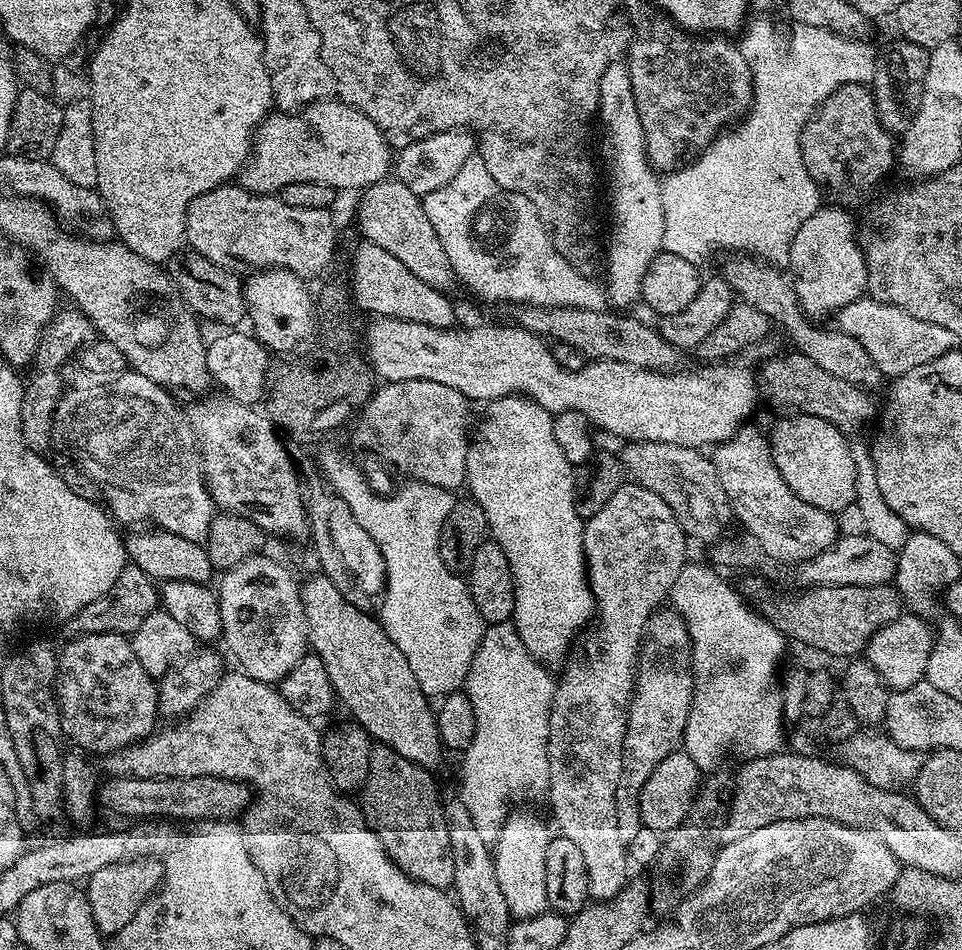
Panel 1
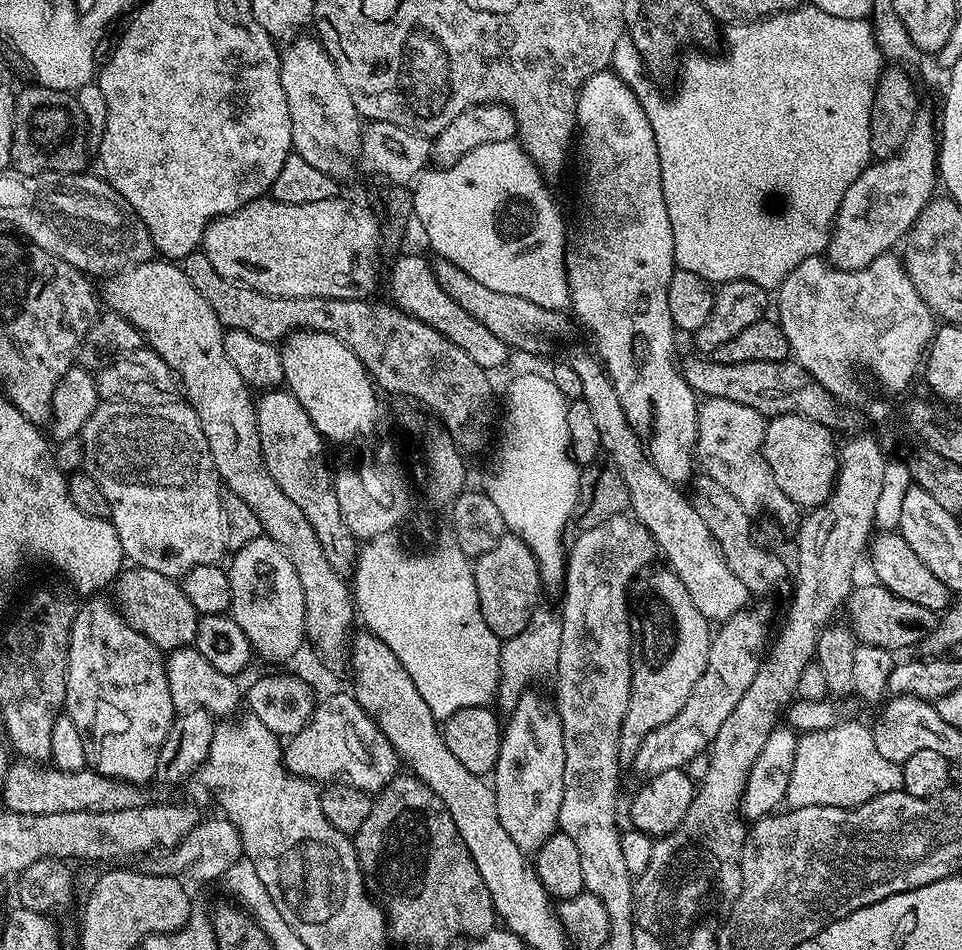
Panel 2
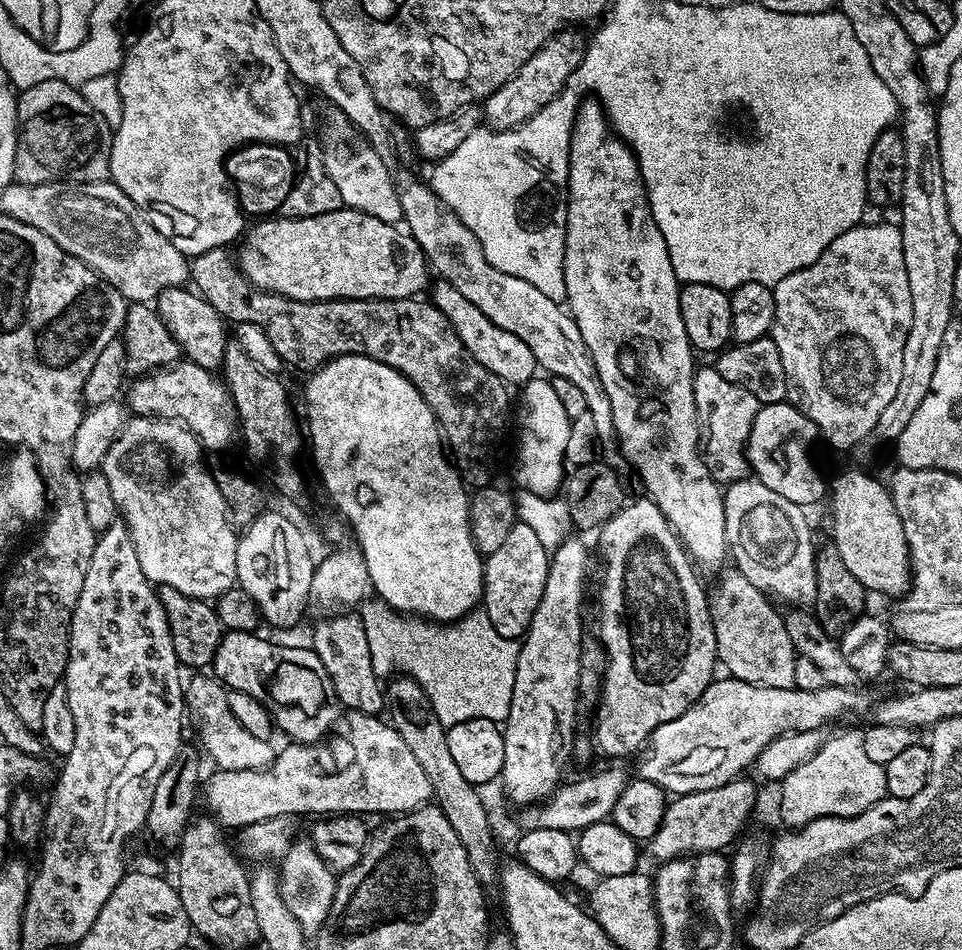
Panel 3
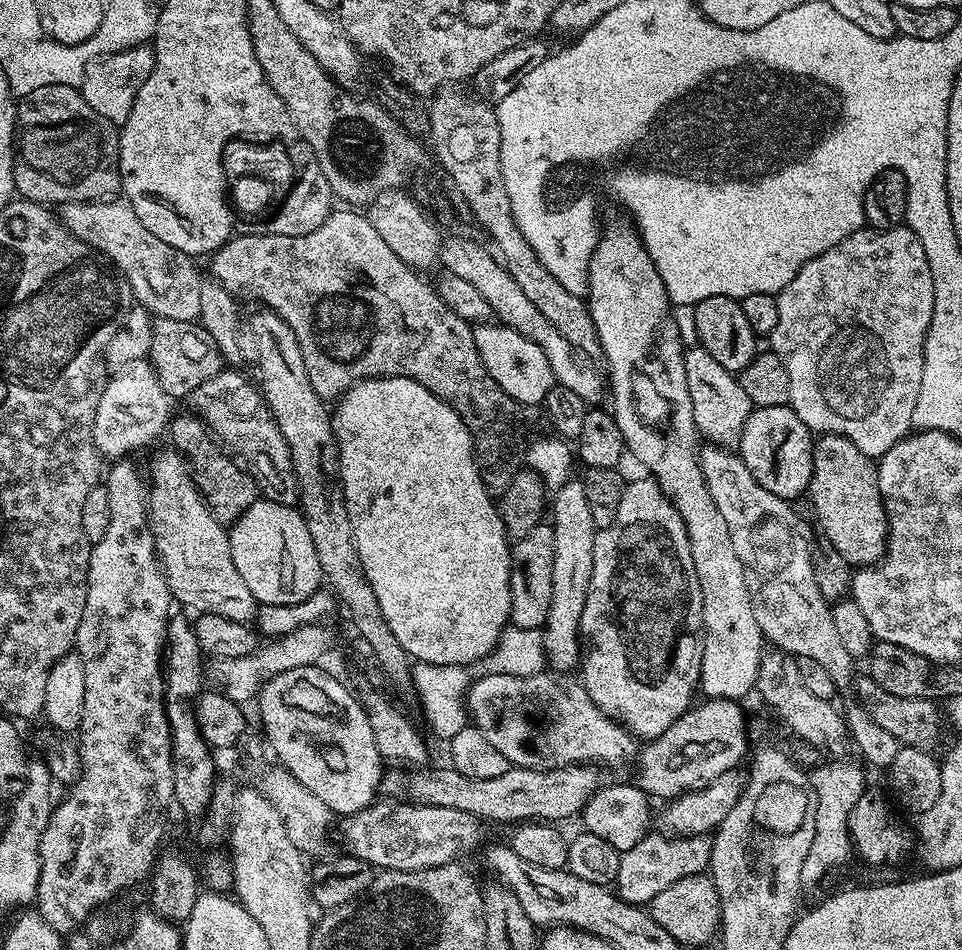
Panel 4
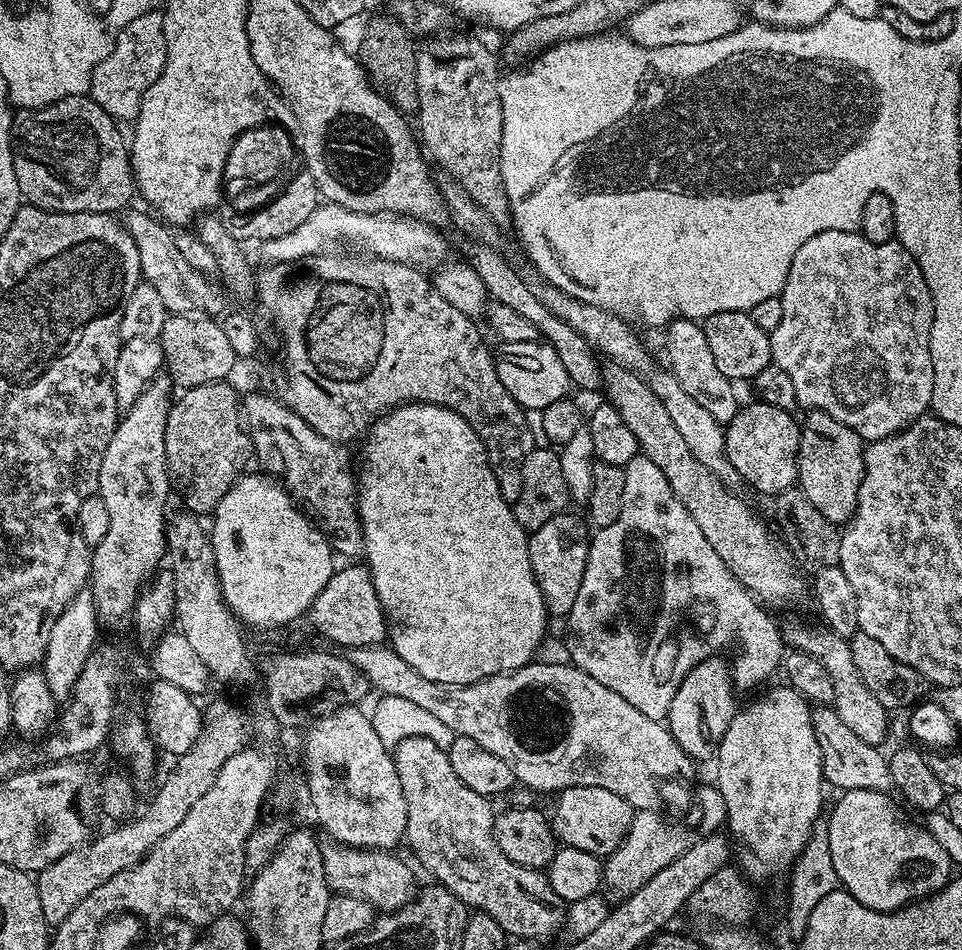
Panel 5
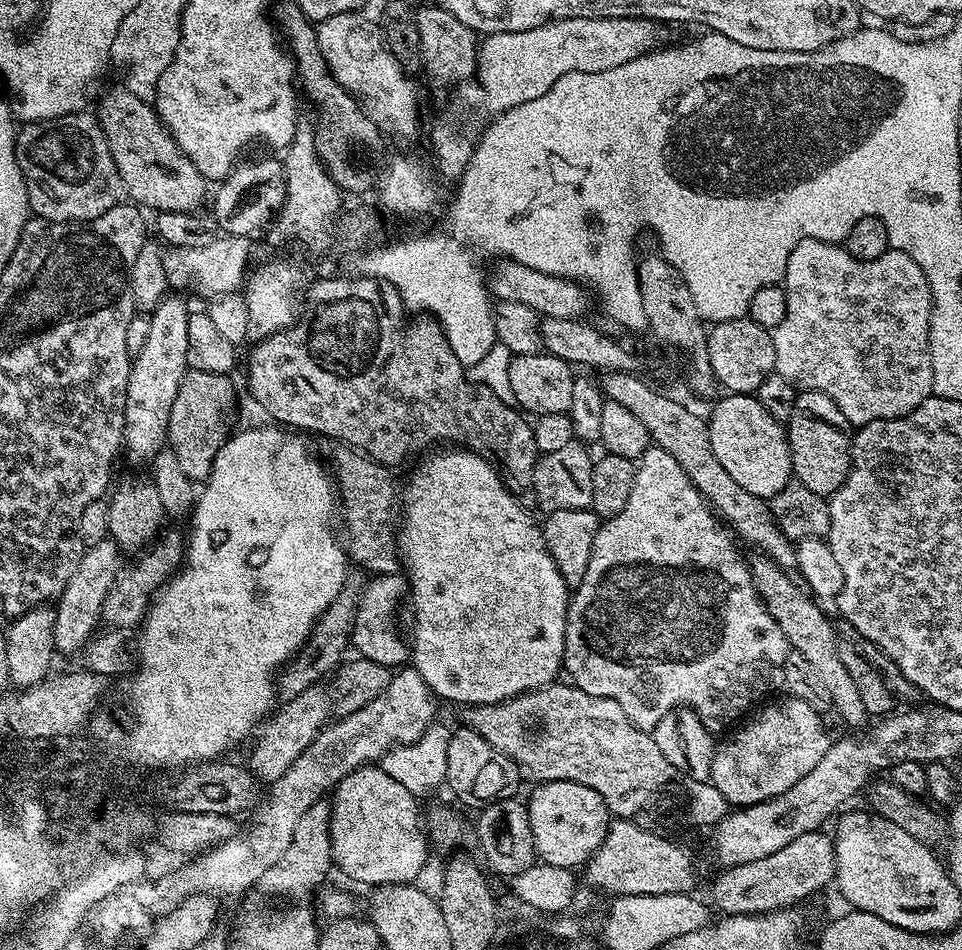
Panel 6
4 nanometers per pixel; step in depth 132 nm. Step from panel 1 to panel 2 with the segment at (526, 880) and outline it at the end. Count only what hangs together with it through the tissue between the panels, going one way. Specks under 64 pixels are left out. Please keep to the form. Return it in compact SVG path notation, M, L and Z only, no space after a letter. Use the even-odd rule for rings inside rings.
M535 690L526 691L520 695L519 702L507 713L507 716L500 738L498 762L494 769L494 777L496 776L496 780L494 779L494 791L498 802L498 818L502 818L502 826L506 829L506 834L510 834L510 838L514 838L514 846L518 846L526 854L535 854L542 846L542 842L546 842L546 838L550 838L557 832L560 823L560 807L562 806L562 790L564 789L564 751L562 750L561 722L556 713L555 703L549 697L547 700L546 697L539 696Z

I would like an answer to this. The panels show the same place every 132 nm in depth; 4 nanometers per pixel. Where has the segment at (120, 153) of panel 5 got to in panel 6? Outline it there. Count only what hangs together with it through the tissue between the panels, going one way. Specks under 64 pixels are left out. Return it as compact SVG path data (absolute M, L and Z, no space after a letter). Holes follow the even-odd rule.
M81 110L74 114L66 114L62 118L50 118L49 120L34 120L25 123L23 127L16 133L16 161L24 175L24 181L28 183L28 206L29 209L39 219L56 220L59 224L69 222L79 222L82 220L93 220L98 218L98 214L106 214L106 210L110 210L114 206L125 203L126 193L122 186L122 174L118 174L118 166L114 166L114 158L110 158L110 146L104 137L104 131L100 125L99 119L95 115L92 116L88 110Z

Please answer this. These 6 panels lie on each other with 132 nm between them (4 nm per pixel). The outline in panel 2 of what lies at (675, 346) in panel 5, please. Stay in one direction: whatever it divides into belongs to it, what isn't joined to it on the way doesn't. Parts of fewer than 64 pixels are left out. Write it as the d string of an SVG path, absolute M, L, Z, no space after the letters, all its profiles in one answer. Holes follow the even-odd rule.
M707 397L696 409L696 450L694 460L697 465L700 464L703 475L714 478L714 482L718 482L718 486L722 486L726 490L730 490L730 494L734 494L734 498L738 498L738 502L743 508L748 509L749 513L768 511L774 519L780 524L795 525L798 520L798 506L790 498L786 498L786 494L782 494L782 490L778 486L778 482L774 482L774 470L770 470L770 466L764 457L764 430L766 427L766 417L758 410L754 410L750 406L742 406L742 402L732 402L730 398L714 398Z

